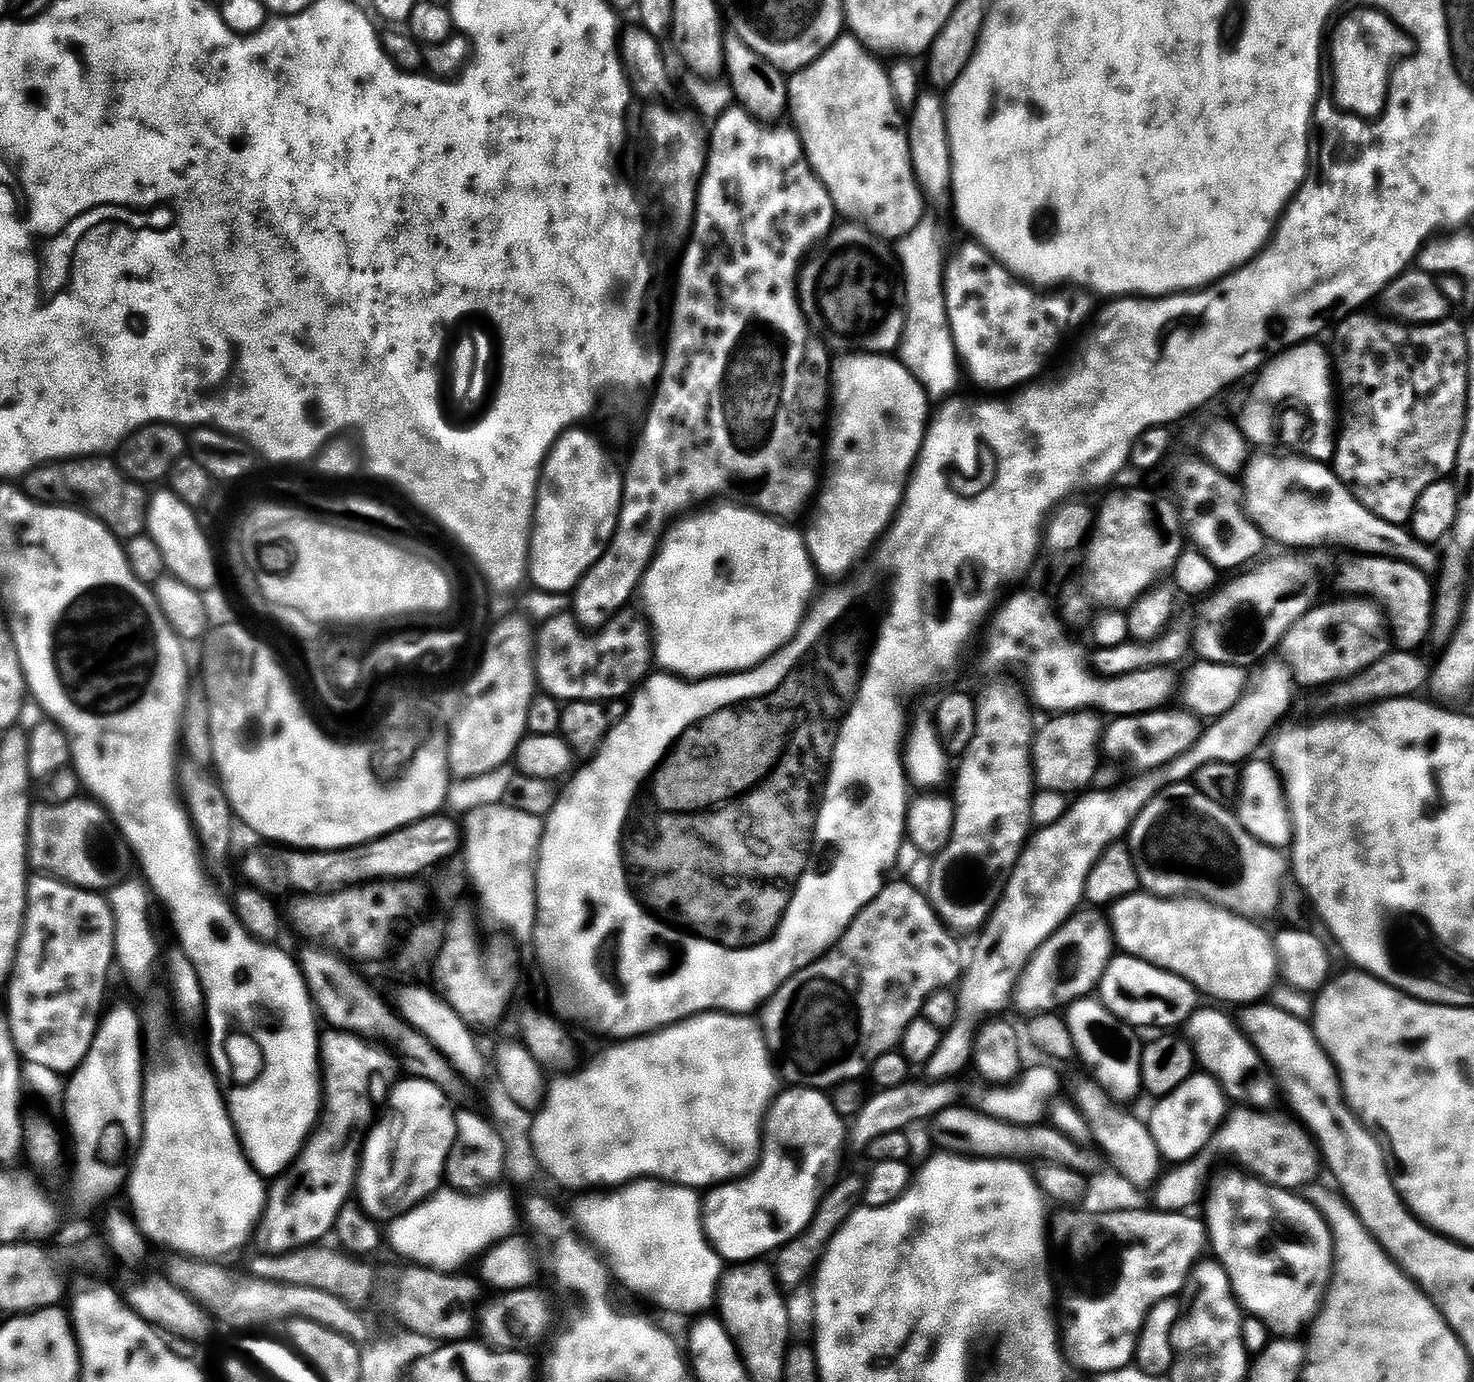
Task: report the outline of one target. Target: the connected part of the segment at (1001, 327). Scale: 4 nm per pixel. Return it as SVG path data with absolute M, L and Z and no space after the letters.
M967 242L967 243L968 244L962 245L961 248L957 250L956 257L954 257L953 260L952 260L952 257L951 257L951 259L949 259L947 261L947 264L946 264L946 267L944 269L944 273L943 273L945 308L948 311L949 330L952 332L953 342L956 344L956 353L959 356L959 359L962 361L963 367L966 369L966 372L967 372L966 367L968 367L968 372L969 372L970 375L972 375L973 382L976 383L976 384L981 384L981 386L984 387L984 388L993 388L993 390L996 391L996 392L993 392L993 393L1004 394L1004 393L1007 393L1009 390L1019 389L1021 386L1027 385L1029 382L1035 381L1037 379L1037 377L1039 377L1041 375L1041 373L1039 374L1039 372L1042 371L1043 368L1047 366L1048 359L1050 359L1051 356L1054 355L1055 352L1059 350L1060 343L1062 343L1063 340L1064 340L1064 335L1066 335L1067 332L1071 330L1072 319L1075 318L1076 312L1075 312L1074 309L1072 309L1072 304L1071 304L1070 301L1063 300L1062 297L1056 296L1056 295L1060 295L1060 294L1045 294L1043 291L1037 290L1035 287L1033 287L1033 285L1024 283L1023 280L1019 280L1017 276L1013 276L1012 273L1009 272L1007 268L1004 268L1001 264L999 264L998 261L996 259L994 259L994 257L992 257L989 254L989 252L987 252L986 249L983 248L982 245L977 244L975 242Z

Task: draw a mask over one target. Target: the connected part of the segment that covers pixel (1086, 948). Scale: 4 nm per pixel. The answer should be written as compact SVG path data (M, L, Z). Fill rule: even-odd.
M1080 910L1069 917L1025 966L1015 986L1014 1008L1027 1014L1056 1014L1075 1000L1091 997L1114 957L1114 939L1109 917L1103 911Z

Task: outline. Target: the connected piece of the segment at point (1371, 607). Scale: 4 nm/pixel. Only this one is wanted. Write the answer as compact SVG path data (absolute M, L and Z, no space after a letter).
M1339 598L1333 604L1321 603L1311 608L1301 620L1284 635L1283 663L1292 673L1293 681L1304 688L1323 689L1357 676L1362 670L1374 666L1390 650L1390 625L1379 604L1367 598Z

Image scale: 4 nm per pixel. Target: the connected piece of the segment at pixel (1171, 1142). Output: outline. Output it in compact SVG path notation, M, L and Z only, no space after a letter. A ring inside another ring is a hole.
M1194 1074L1178 1090L1168 1096L1161 1096L1155 1101L1152 1117L1147 1117L1146 1123L1154 1142L1158 1146L1161 1157L1173 1165L1182 1164L1185 1160L1194 1158L1211 1142L1225 1121L1230 1111L1229 1101L1223 1088L1213 1076Z

